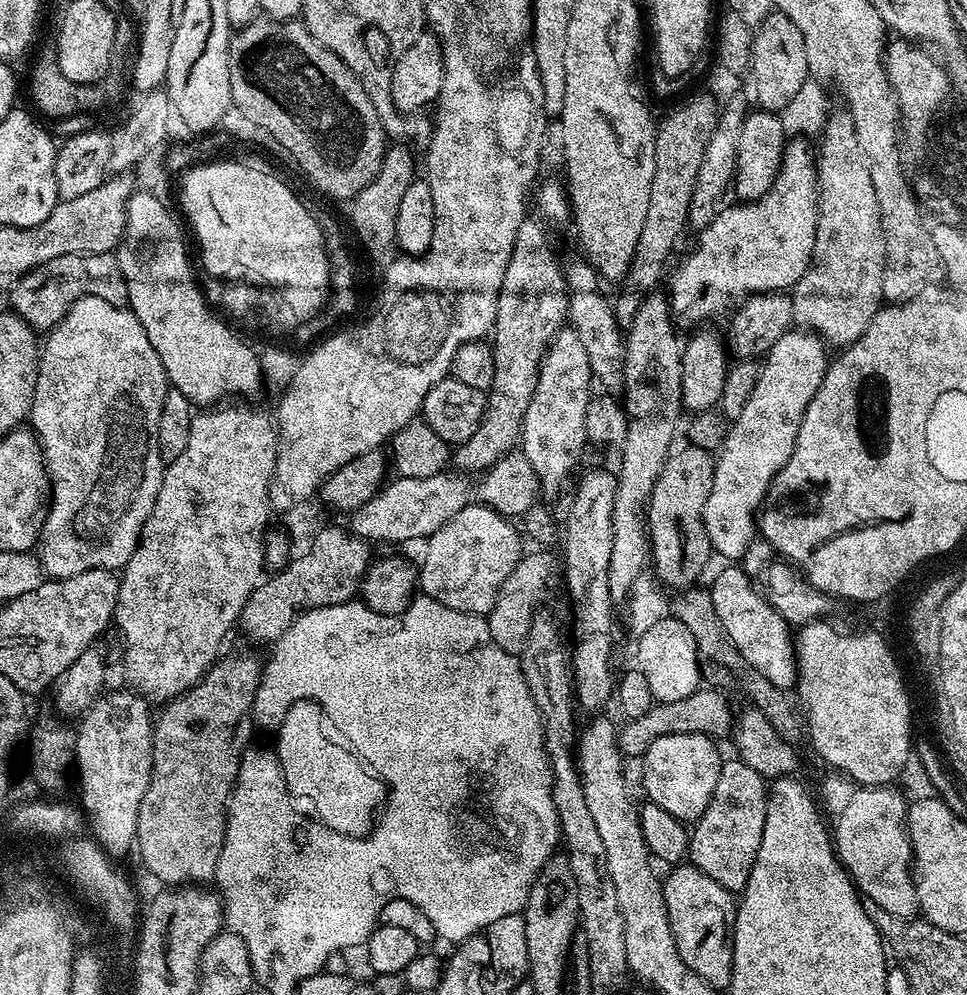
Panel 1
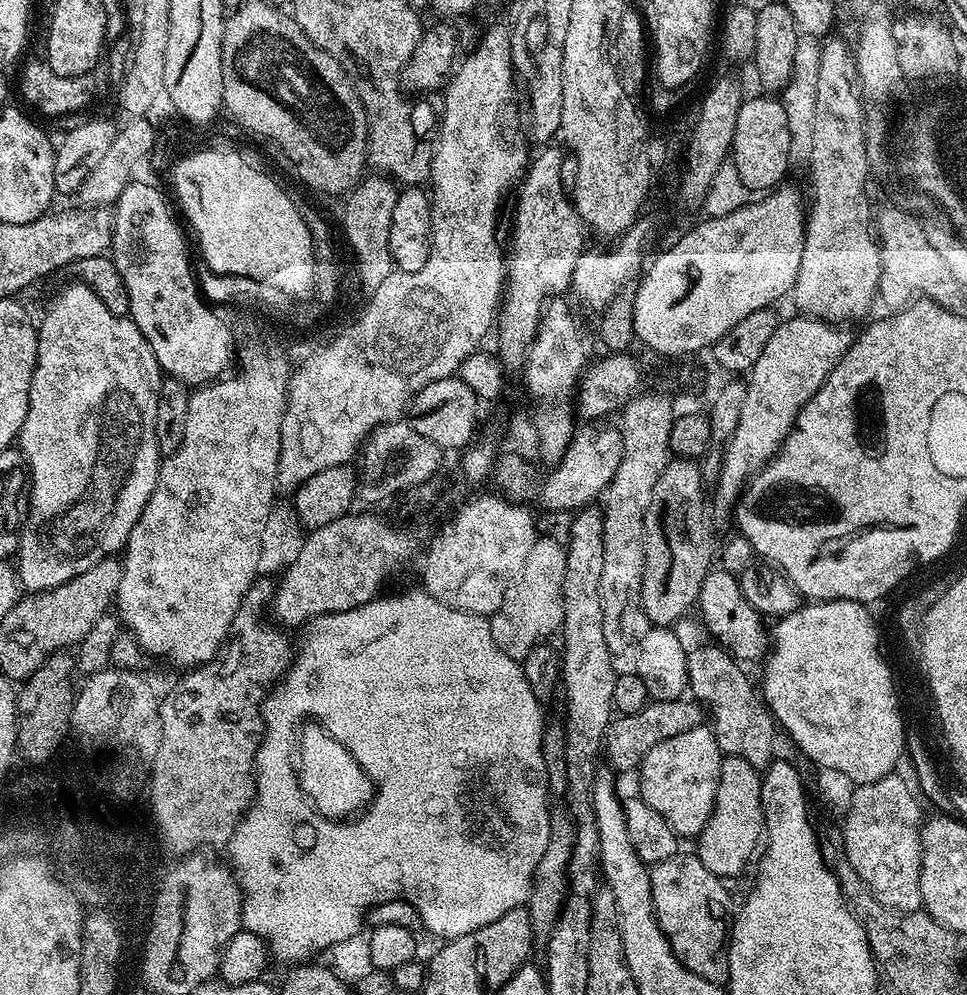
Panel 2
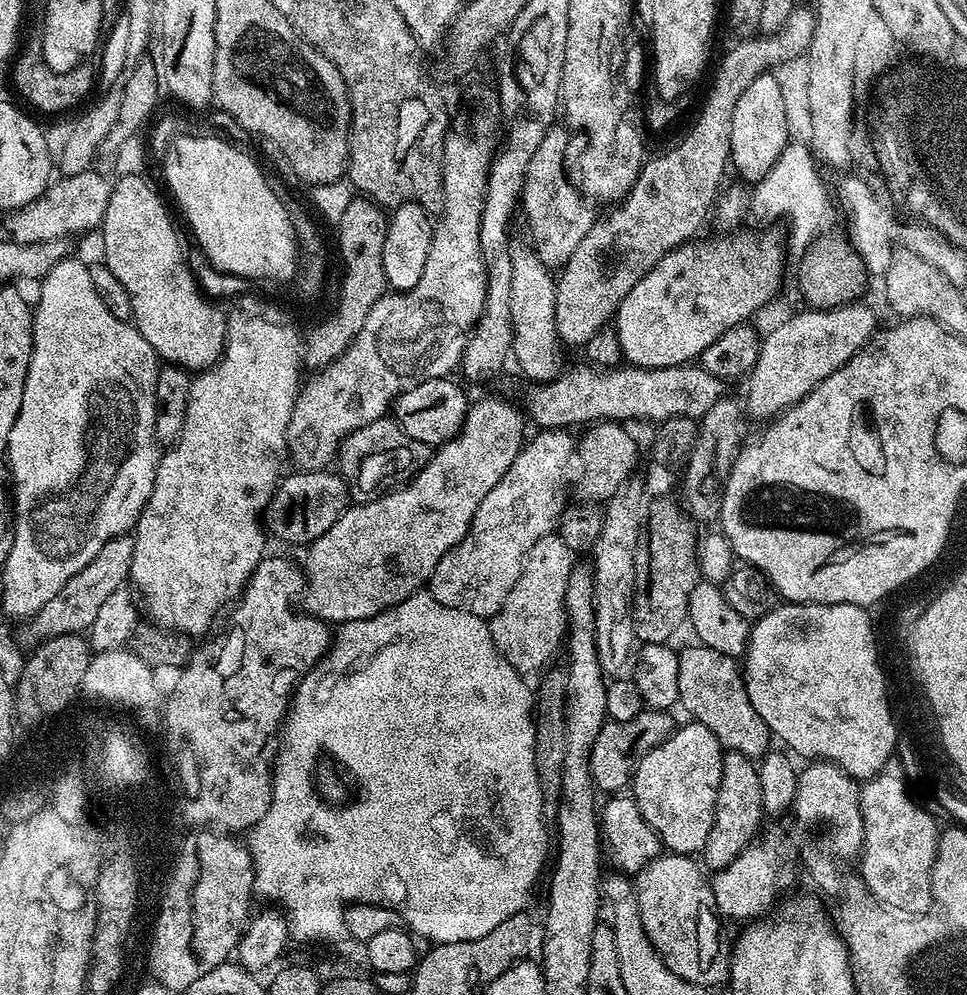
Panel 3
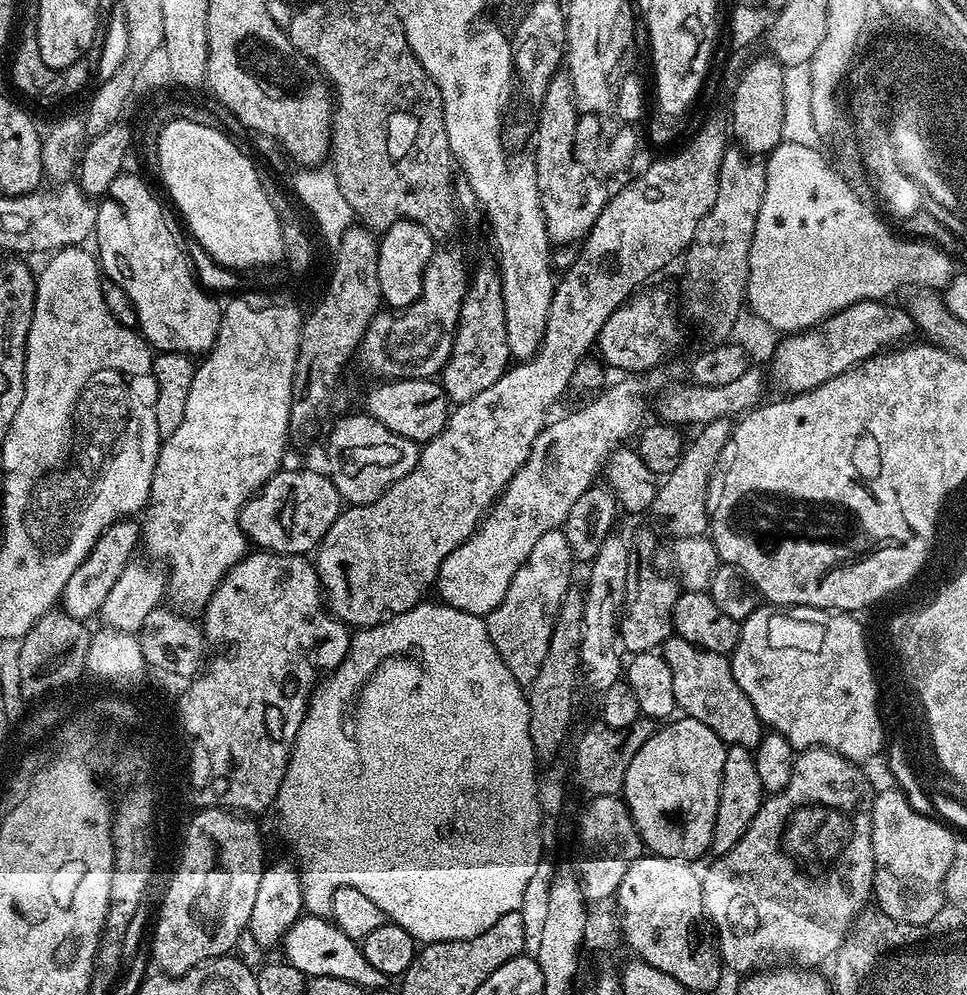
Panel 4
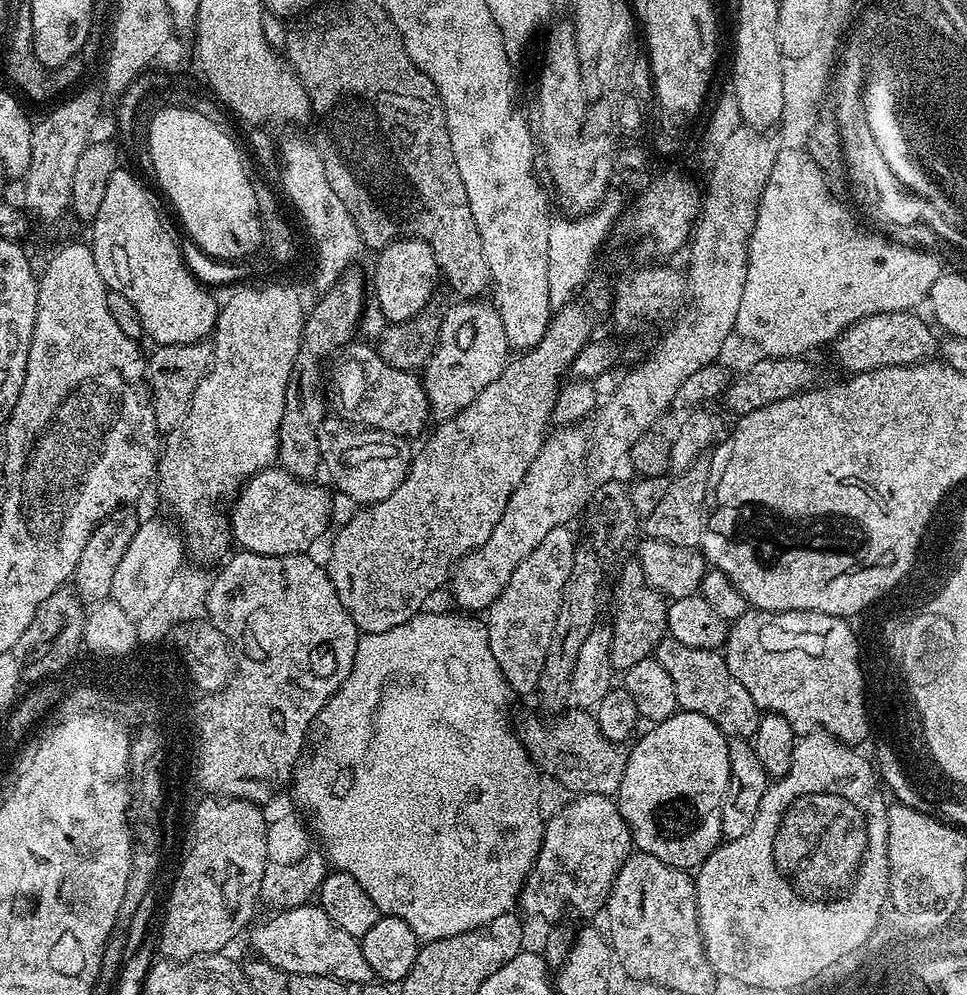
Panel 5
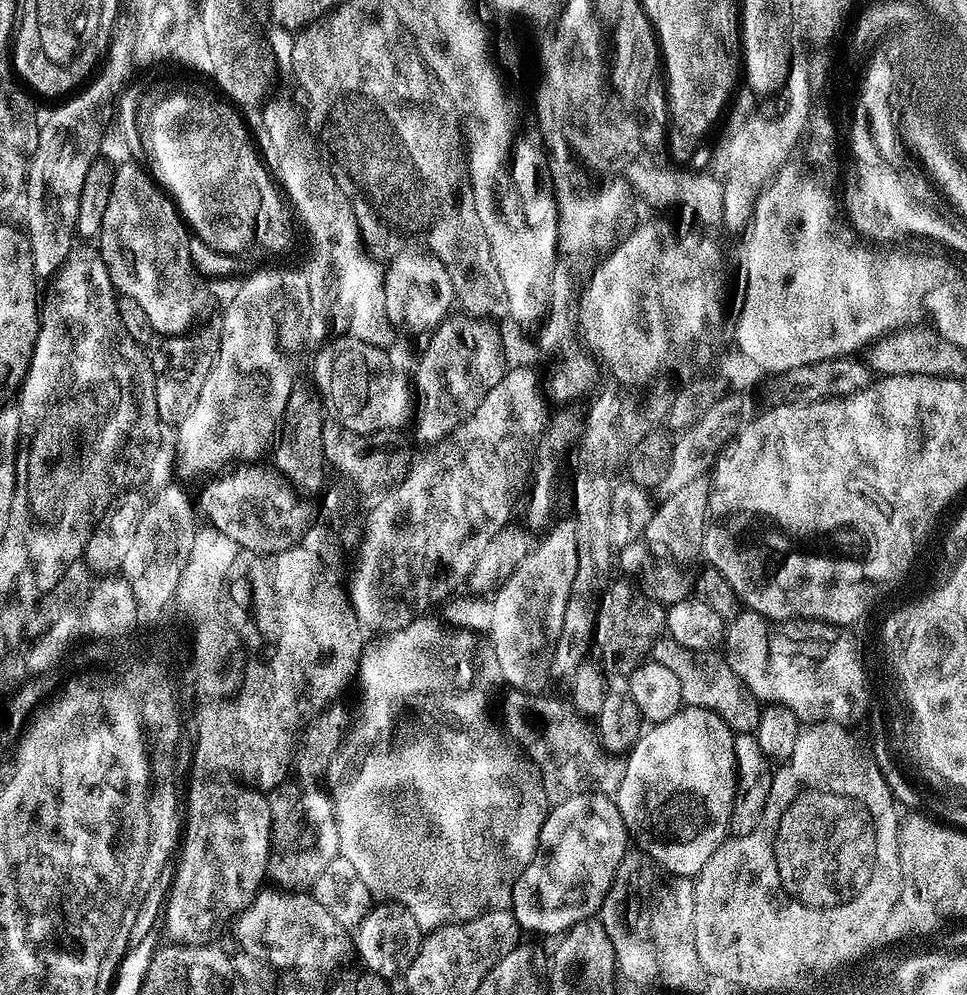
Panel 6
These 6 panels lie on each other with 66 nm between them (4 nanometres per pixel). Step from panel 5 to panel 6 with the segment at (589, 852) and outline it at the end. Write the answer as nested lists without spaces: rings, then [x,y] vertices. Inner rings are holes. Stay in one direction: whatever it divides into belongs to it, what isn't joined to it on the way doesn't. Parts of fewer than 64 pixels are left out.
[[[597,792],[574,793],[547,811],[542,822],[542,834],[538,838],[538,850],[534,858],[530,858],[530,866],[522,870],[512,891],[510,911],[521,933],[537,932],[540,936],[554,938],[563,935],[580,921],[593,919],[604,904],[613,874],[627,855],[626,846],[630,844],[630,837],[615,799]]]

